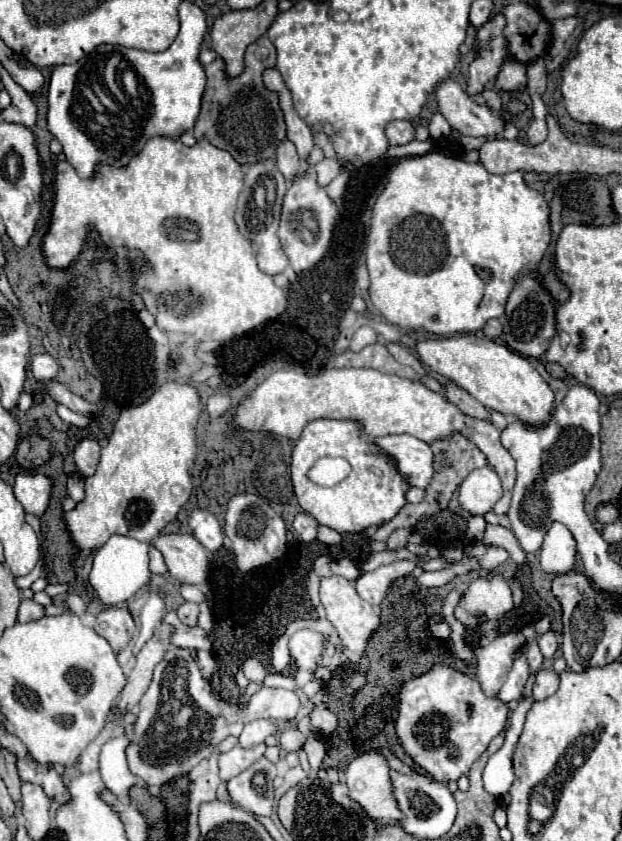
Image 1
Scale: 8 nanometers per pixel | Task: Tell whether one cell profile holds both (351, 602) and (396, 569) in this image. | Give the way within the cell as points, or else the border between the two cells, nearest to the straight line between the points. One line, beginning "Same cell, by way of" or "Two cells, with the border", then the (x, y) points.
Two cells, with the border (354, 582), (354, 586), (357, 590), (357, 593), (365, 601), (367, 601), (367, 603), (370, 603), (372, 606), (374, 606), (374, 608), (379, 609)

